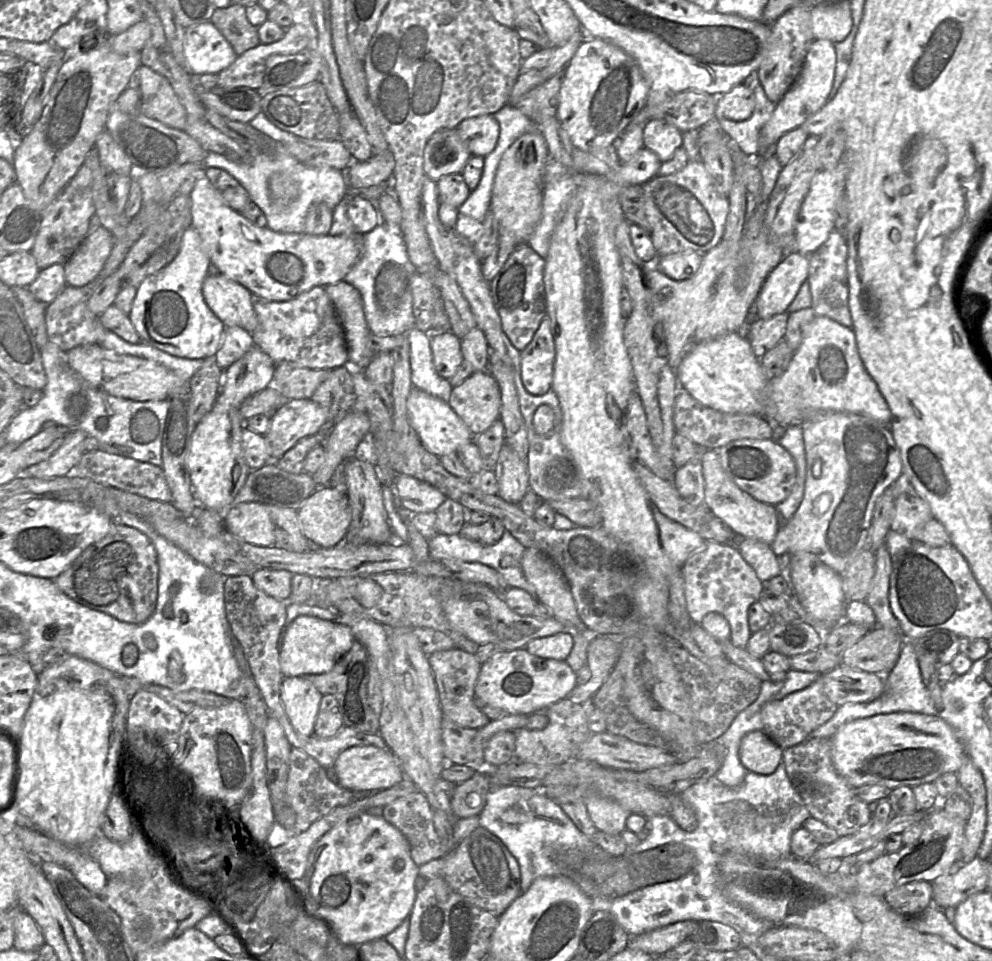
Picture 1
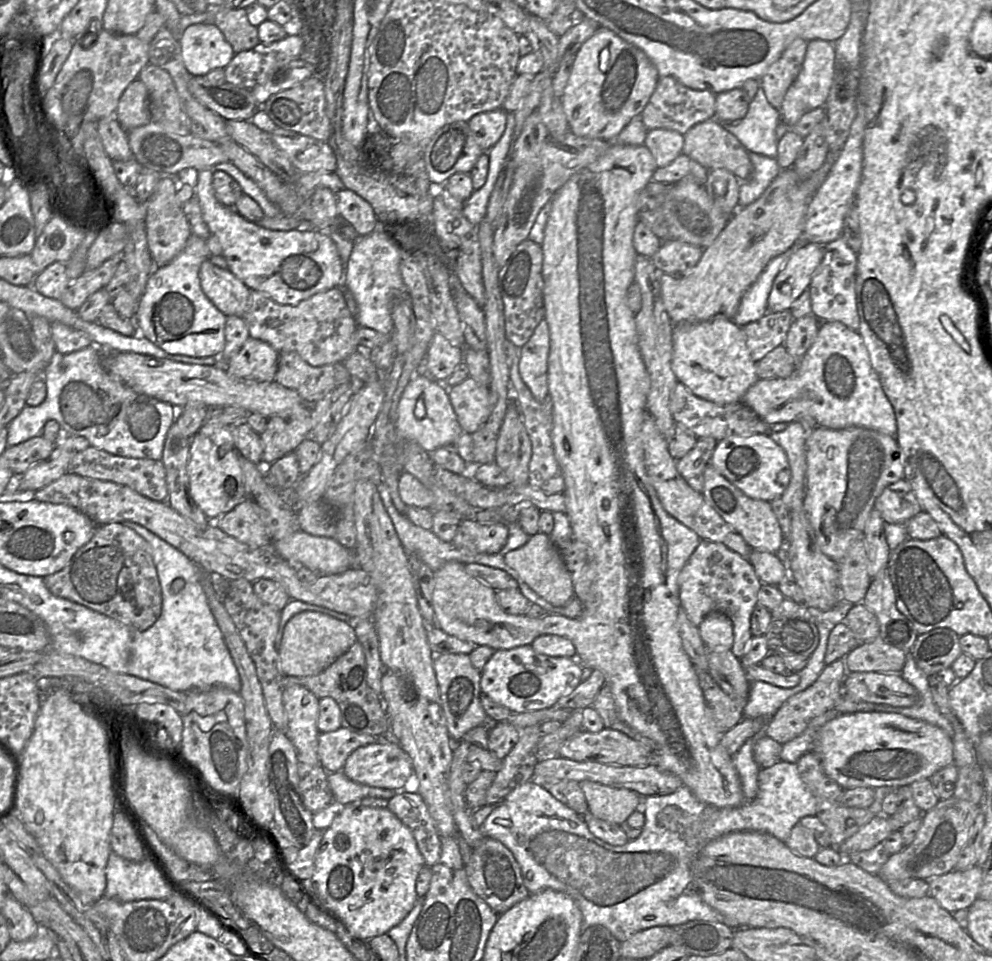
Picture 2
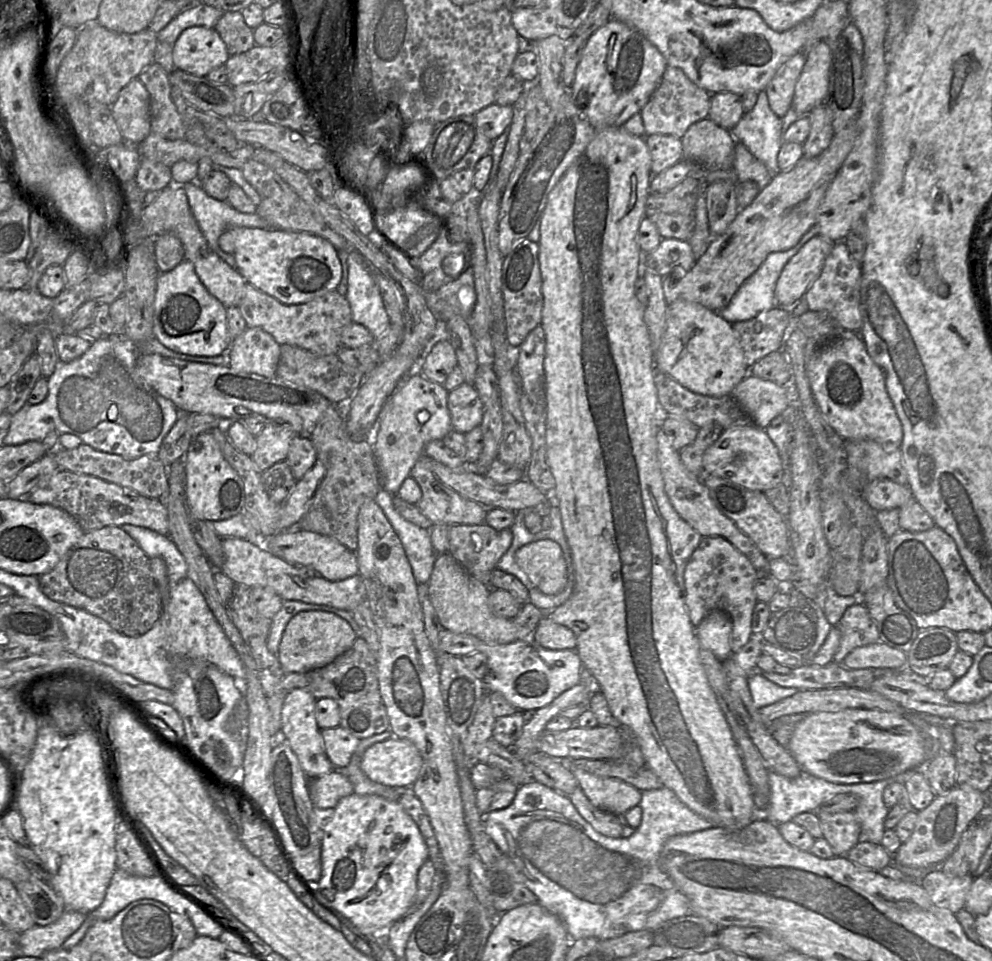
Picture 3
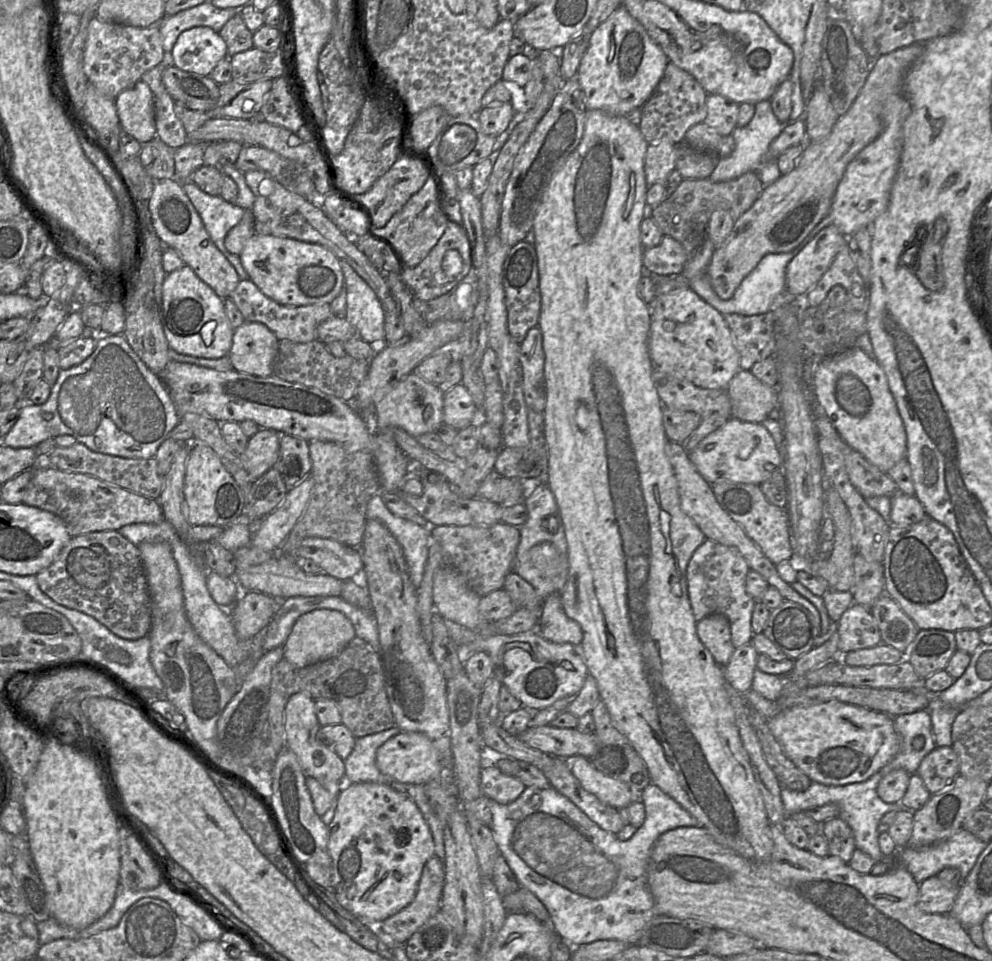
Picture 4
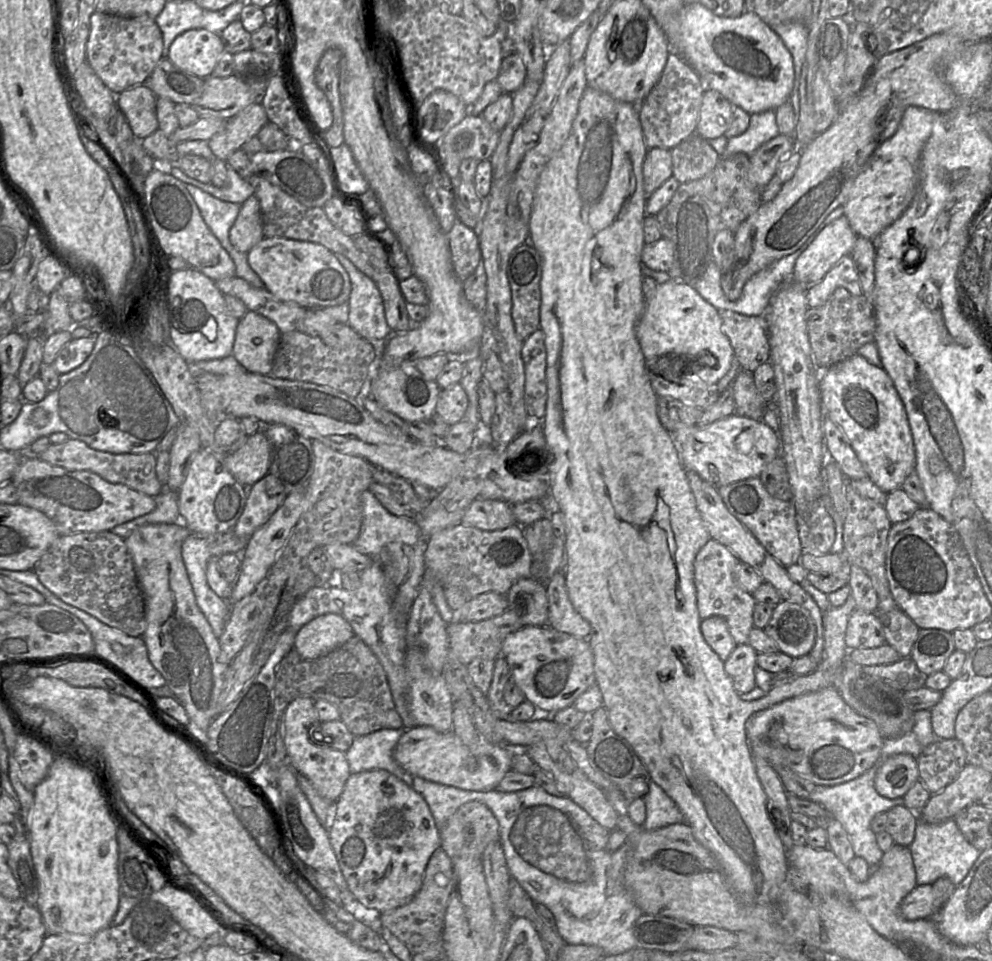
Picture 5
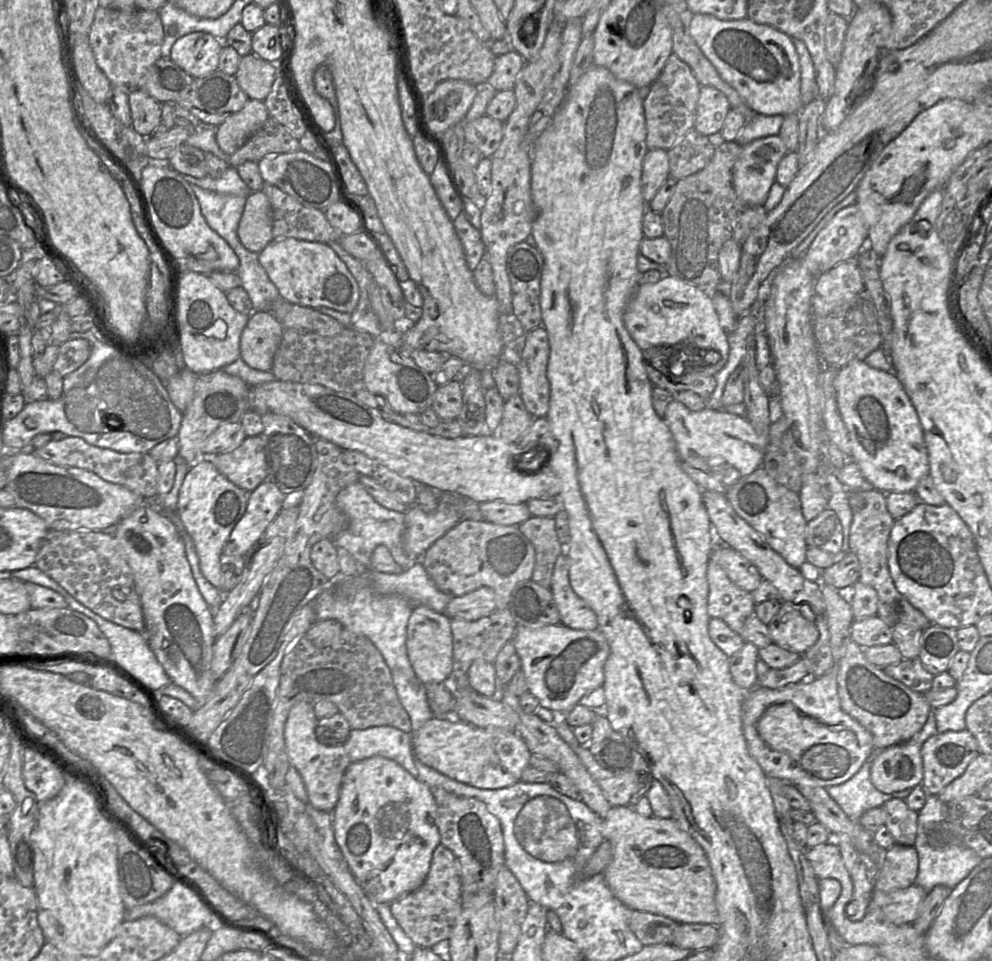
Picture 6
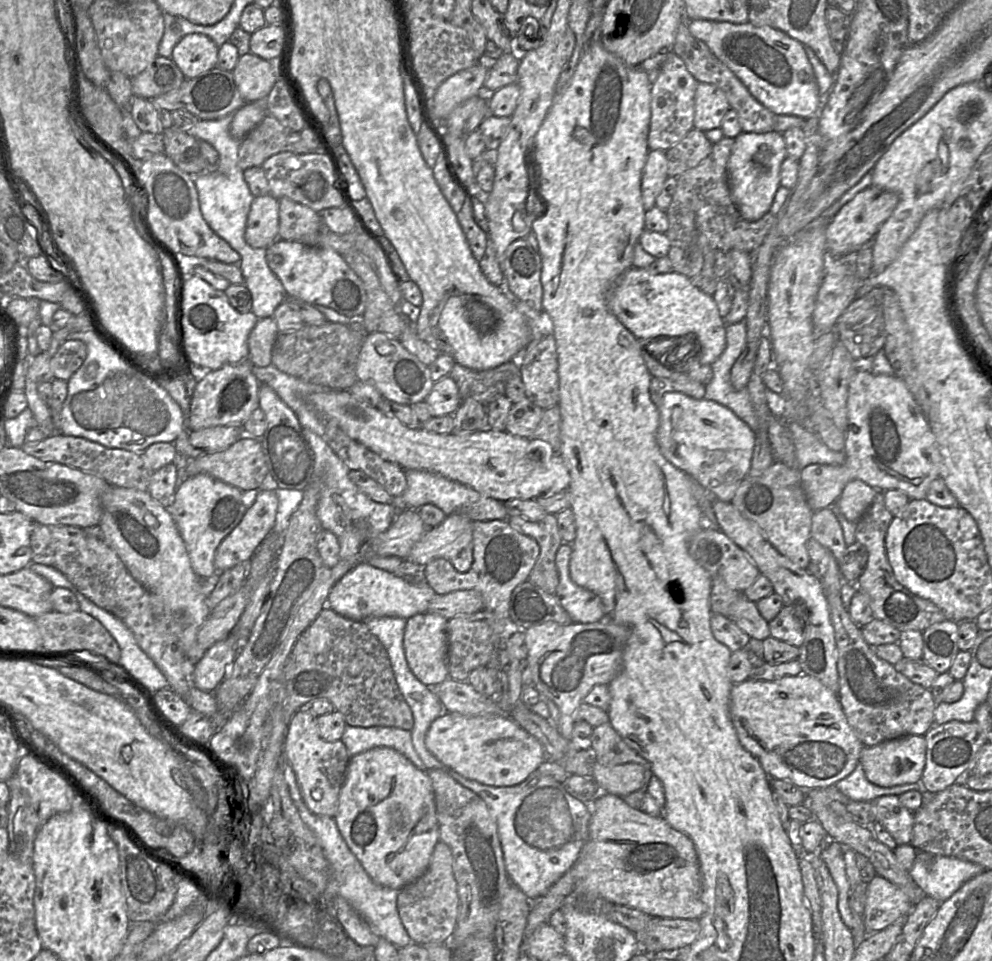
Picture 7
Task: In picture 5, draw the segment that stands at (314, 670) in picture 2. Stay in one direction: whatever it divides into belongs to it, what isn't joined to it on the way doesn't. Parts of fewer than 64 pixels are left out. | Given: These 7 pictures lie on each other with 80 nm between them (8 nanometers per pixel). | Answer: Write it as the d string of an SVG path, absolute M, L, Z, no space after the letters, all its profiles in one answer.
M323 614L297 631L294 649L305 659L315 659L337 649L354 635L350 624L342 616Z

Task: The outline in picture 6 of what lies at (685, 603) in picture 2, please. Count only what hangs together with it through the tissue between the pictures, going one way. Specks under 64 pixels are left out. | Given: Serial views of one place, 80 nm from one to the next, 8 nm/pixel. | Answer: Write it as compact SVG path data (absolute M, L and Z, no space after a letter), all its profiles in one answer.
M710 558L707 566L709 584L707 611L710 618L722 619L734 632L741 634L745 621L755 613L750 592L735 585L725 570Z

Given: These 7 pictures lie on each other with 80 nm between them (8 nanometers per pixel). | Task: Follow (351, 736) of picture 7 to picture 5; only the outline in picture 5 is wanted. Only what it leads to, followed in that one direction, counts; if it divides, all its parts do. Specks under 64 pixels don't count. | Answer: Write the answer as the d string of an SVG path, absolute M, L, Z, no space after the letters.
M404 727L401 729L384 728L366 735L354 736L352 745L346 751L346 759L349 764L350 773L354 774L363 771L383 769L394 774L410 786L412 781L416 779L416 776L403 769L396 762L393 756L394 748L403 732L405 732L406 730L407 729L405 729Z

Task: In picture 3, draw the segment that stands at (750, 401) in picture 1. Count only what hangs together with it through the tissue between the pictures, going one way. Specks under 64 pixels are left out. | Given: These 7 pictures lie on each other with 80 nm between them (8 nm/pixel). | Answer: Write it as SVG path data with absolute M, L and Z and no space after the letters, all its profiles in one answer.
M679 299L667 306L667 328L659 349L654 353L655 368L690 391L711 397L731 395L734 388L750 373L733 323L699 303Z

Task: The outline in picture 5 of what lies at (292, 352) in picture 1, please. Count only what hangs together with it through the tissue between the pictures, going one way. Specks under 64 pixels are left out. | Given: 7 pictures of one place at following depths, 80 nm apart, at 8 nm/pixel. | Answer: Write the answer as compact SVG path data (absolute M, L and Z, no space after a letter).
M237 276L214 282L223 295L231 295L240 299L248 311L260 314L272 321L281 334L296 331L297 321L300 320L306 312L306 308L295 303L283 302L277 299L266 288L255 288L244 279Z

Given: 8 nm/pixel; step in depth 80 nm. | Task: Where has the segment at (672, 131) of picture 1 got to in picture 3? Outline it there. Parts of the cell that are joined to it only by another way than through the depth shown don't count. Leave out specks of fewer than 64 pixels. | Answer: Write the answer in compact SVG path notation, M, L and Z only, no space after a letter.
M653 134L645 136L645 141L650 152L653 175L659 174L683 159L683 146L680 138Z

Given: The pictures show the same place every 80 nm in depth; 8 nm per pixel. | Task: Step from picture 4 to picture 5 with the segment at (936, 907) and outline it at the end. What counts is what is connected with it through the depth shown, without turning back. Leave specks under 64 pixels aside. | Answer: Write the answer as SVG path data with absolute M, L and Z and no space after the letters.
M917 885L901 901L900 912L907 920L936 918L938 910L935 908L932 885Z

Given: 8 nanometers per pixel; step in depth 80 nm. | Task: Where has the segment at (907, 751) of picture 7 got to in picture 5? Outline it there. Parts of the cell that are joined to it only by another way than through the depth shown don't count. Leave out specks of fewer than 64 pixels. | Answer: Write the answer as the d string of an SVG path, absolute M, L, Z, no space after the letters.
M902 753L888 757L878 769L874 787L879 795L896 799L903 797L919 780L917 758Z

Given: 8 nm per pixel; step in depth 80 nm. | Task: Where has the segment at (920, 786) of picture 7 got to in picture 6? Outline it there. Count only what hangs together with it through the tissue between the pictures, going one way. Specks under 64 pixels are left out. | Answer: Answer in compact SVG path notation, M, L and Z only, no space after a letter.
M874 749L859 771L846 782L826 788L830 797L839 805L847 817L858 822L868 810L882 807L891 799L904 800L913 788L908 788L892 794L878 791L870 780L871 763L881 749Z

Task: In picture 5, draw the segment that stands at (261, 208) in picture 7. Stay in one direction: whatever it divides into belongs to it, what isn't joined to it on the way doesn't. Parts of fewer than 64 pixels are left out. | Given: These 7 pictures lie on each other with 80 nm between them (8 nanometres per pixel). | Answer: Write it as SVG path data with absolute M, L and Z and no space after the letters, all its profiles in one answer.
M252 195L241 205L238 216L229 230L229 240L236 250L248 253L263 238L259 200Z

